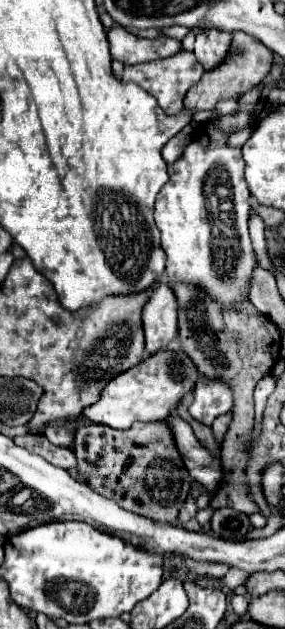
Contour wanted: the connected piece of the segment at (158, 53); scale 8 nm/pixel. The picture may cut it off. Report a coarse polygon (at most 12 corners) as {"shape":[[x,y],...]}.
{"shape":[[108,31],[112,57],[124,65],[166,59],[182,51],[172,37],[142,39]]}

